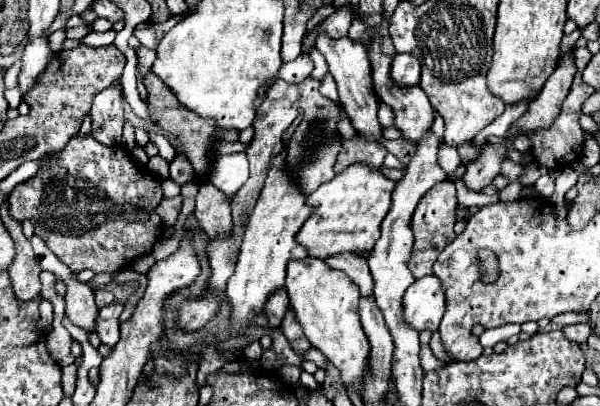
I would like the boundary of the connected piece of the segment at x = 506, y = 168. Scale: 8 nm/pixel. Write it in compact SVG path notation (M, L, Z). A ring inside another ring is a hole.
M507 157L502 161L500 173L510 181L519 181L523 175L523 168L520 164L514 163Z

